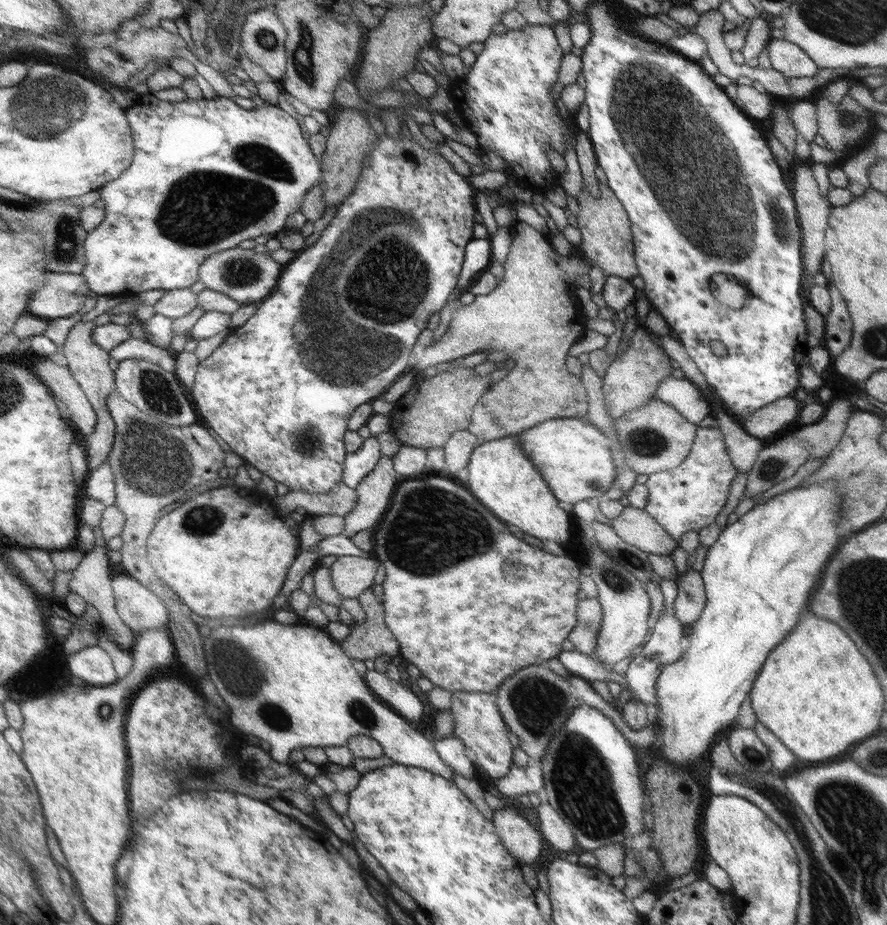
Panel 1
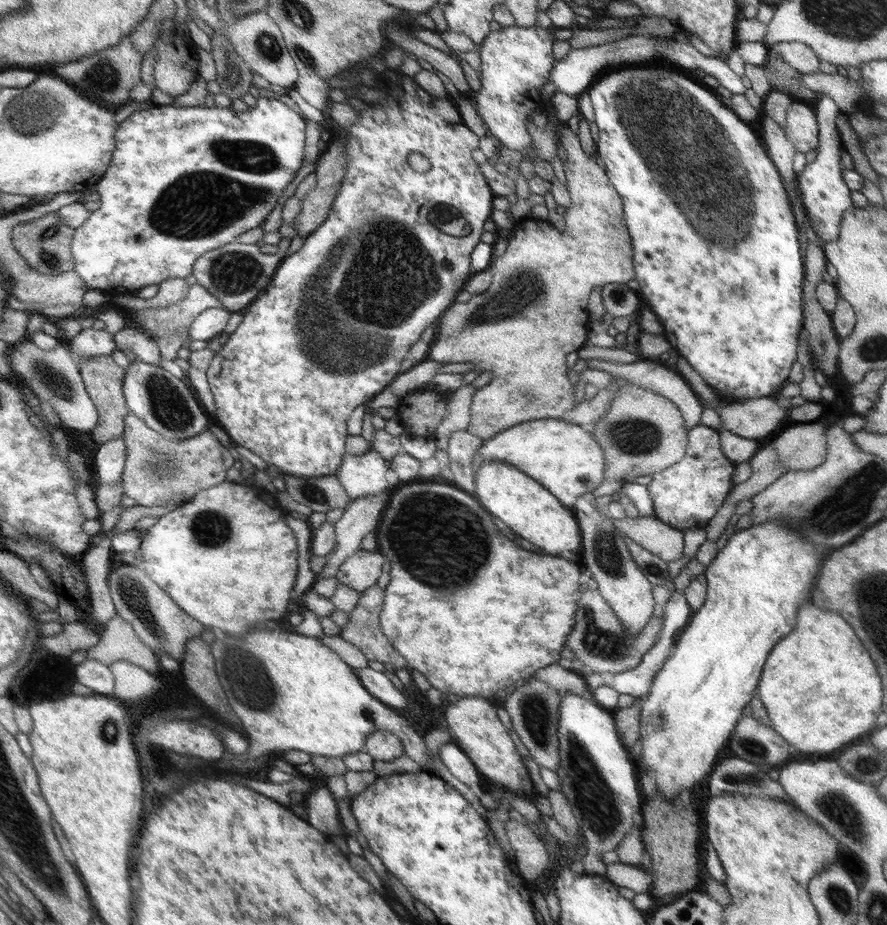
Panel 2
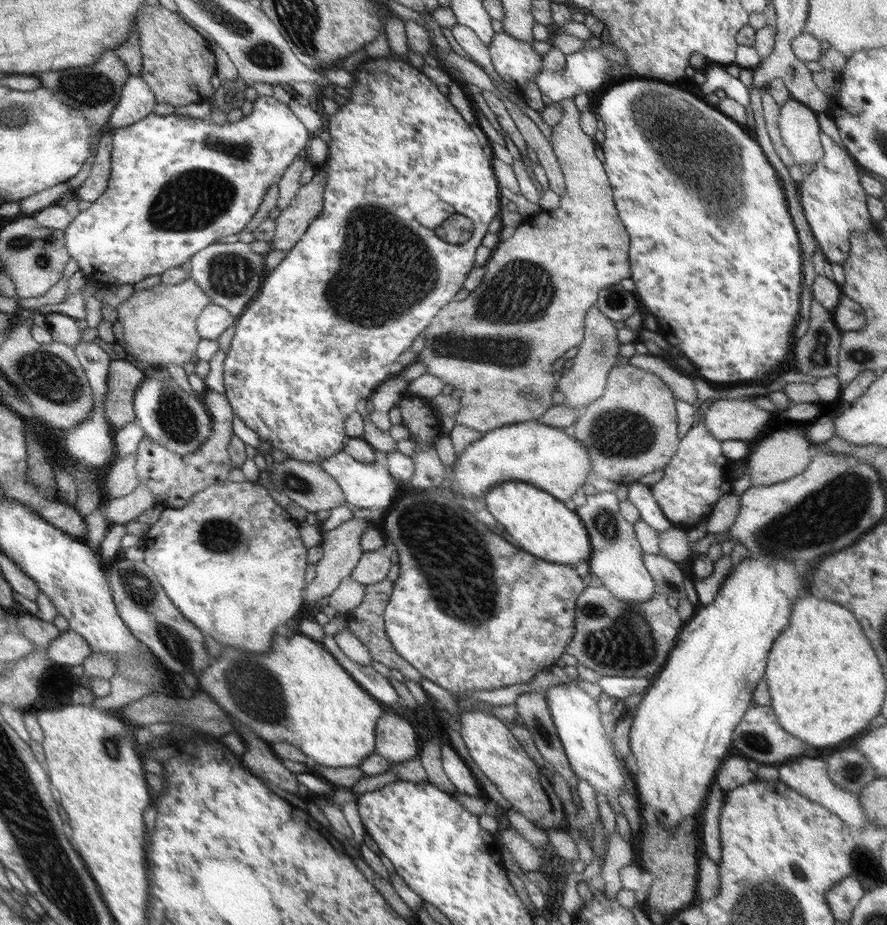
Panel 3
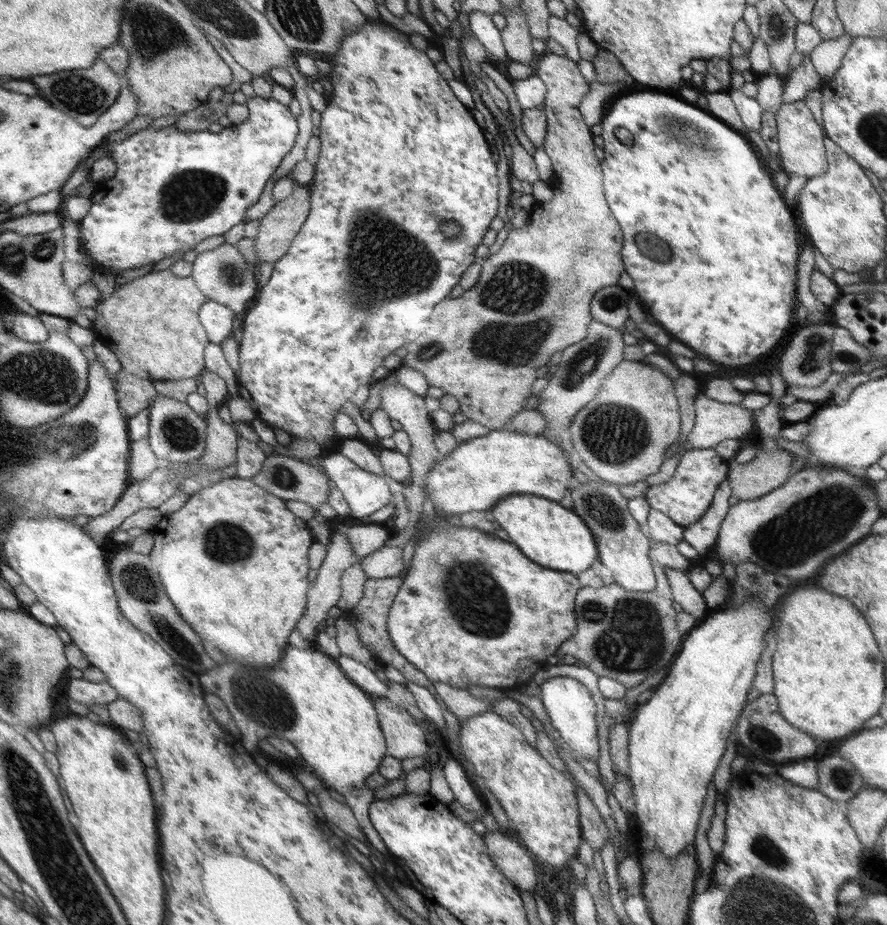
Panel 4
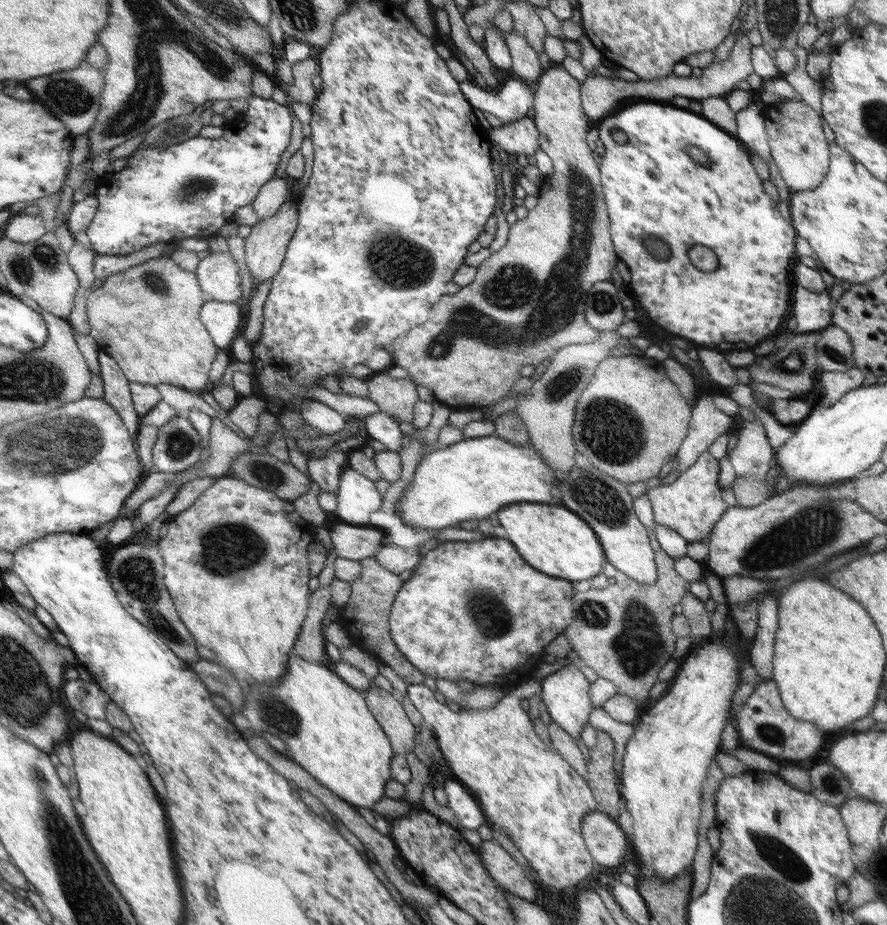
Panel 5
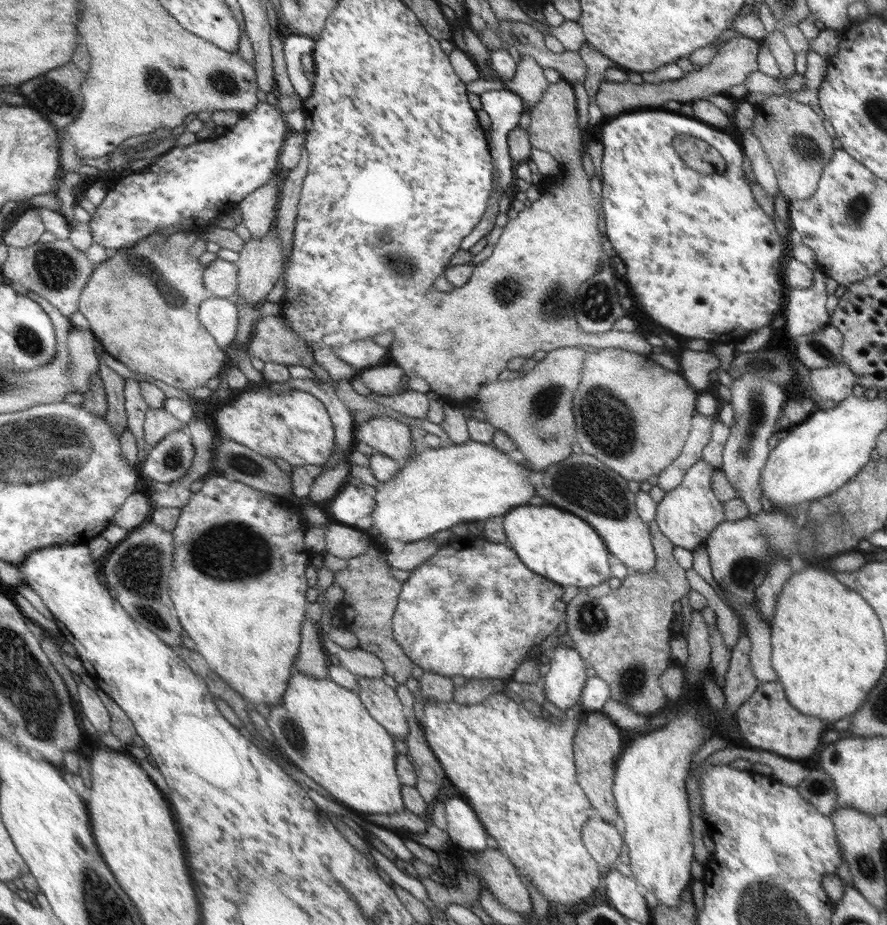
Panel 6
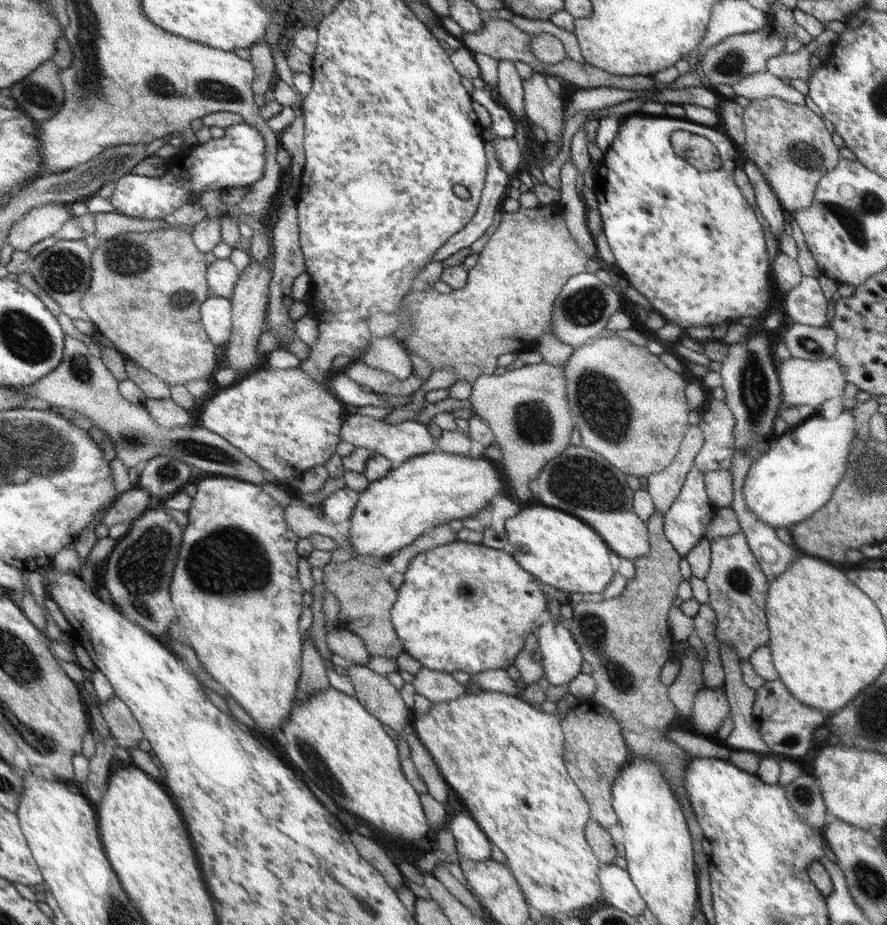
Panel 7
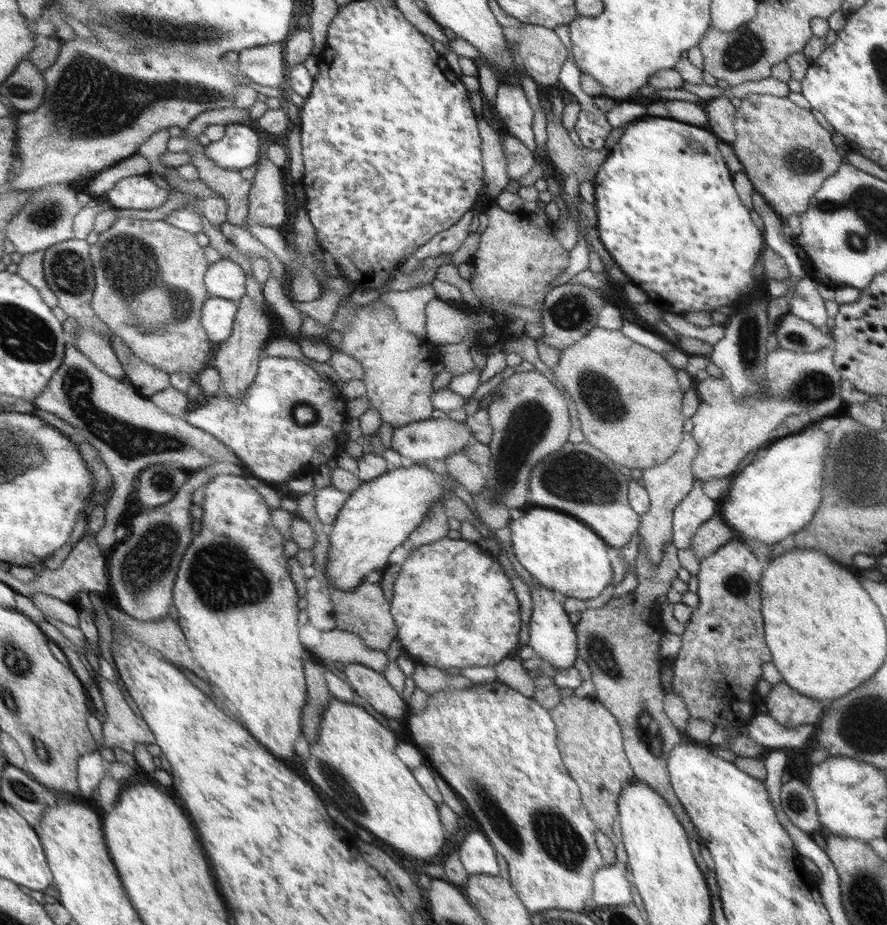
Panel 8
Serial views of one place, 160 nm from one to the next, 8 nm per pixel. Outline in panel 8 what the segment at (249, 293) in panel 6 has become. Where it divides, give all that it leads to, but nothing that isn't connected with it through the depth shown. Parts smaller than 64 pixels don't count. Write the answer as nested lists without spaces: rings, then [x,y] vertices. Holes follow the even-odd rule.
[[[247,294],[241,295],[238,308],[235,309],[234,326],[230,336],[225,341],[217,345],[215,358],[213,358],[213,368],[218,371],[225,387],[225,397],[240,399],[243,392],[251,384],[251,380],[257,375],[257,362],[261,356],[261,348],[269,340],[269,320],[263,314],[261,306]]]

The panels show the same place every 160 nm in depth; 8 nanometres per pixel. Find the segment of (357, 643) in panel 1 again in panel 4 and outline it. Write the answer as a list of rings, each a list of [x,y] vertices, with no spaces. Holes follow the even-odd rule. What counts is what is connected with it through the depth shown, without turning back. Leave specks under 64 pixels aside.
[[[398,575],[391,578],[367,579],[364,582],[362,598],[355,607],[346,612],[345,618],[358,632],[358,637],[362,642],[362,645],[382,666],[392,666],[395,670],[398,670],[407,681],[412,682],[417,686],[427,688],[430,684],[430,679],[428,679],[417,667],[414,667],[410,662],[407,662],[407,659],[403,658],[403,655],[398,653],[398,649],[394,646],[393,640],[386,630],[386,618],[389,616],[390,607],[394,603],[394,598],[398,594],[398,588],[402,582],[403,578],[398,577]]]

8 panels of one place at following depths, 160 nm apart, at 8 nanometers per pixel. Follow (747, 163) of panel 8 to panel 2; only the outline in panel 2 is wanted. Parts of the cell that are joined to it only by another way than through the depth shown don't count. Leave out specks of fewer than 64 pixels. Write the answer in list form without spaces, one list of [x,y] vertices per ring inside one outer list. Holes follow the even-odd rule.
[[[792,102],[785,114],[784,133],[794,149],[803,154],[817,148],[817,124],[811,108]]]

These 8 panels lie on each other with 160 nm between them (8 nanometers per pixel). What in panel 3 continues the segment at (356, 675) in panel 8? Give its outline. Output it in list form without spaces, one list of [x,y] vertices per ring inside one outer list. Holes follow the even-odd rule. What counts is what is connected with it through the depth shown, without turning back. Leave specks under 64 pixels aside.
[[[382,714],[377,722],[374,753],[388,763],[400,763],[417,756],[417,735],[403,718]]]

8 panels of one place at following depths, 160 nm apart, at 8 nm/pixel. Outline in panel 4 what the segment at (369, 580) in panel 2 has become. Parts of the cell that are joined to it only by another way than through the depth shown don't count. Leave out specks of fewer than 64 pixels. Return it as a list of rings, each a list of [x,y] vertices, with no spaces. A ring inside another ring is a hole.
[[[396,545],[387,546],[374,550],[371,554],[361,557],[358,561],[362,573],[369,578],[391,578],[402,570],[401,549]]]

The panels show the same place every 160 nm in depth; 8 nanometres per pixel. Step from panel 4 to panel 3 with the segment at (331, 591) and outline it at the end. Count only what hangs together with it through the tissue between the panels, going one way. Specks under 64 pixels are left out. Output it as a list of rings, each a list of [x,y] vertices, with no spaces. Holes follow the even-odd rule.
[[[351,517],[350,519],[337,526],[334,530],[329,531],[329,533],[322,534],[322,540],[319,542],[322,555],[320,560],[314,565],[316,568],[315,577],[303,589],[303,601],[305,605],[313,606],[319,600],[331,596],[332,592],[337,588],[339,581],[349,577],[350,572],[355,568],[362,553],[360,547],[361,535],[363,535],[365,529],[371,526],[371,523],[355,517]]]

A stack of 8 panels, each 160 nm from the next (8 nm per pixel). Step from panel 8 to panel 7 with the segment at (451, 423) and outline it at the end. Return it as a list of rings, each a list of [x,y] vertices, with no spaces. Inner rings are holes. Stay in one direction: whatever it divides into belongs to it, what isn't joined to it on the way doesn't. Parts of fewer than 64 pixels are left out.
[[[356,412],[349,414],[347,422],[341,424],[341,441],[343,443],[349,442],[357,448],[374,450],[377,455],[383,456],[393,466],[398,466],[409,458],[435,450],[435,444],[426,429],[426,425],[414,420],[403,421],[398,424],[386,424],[382,419],[361,416]]]

